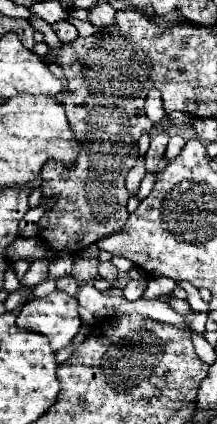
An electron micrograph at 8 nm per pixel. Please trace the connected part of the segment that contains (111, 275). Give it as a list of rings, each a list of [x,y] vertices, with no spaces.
[[[100,262],[98,270],[100,270],[100,278],[104,278],[106,282],[114,282],[118,278],[118,270],[112,262]]]

